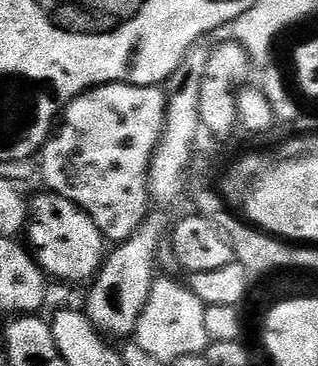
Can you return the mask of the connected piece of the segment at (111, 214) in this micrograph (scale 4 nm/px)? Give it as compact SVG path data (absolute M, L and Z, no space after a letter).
M101 84L82 92L61 113L47 145L41 150L41 180L56 196L73 202L103 233L108 241L130 238L146 222L153 208L148 176L155 147L166 124L168 93L162 87L136 84Z

